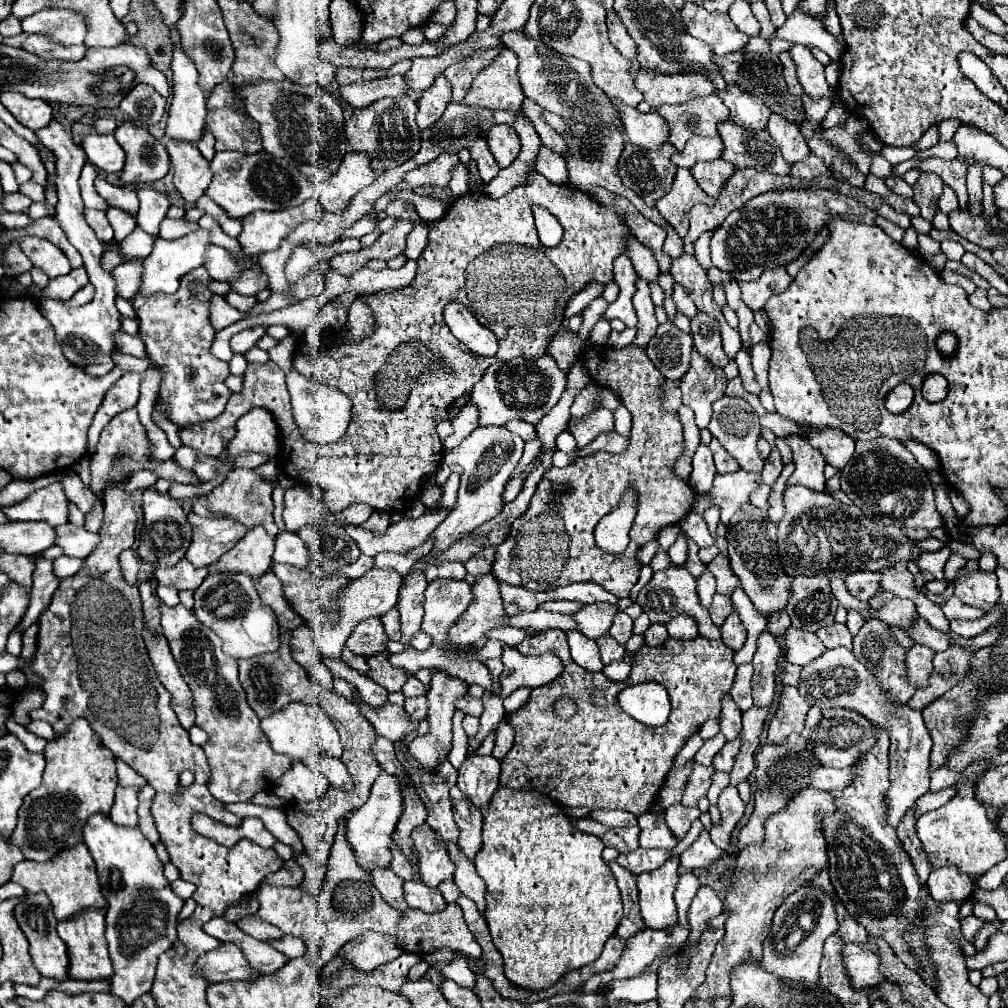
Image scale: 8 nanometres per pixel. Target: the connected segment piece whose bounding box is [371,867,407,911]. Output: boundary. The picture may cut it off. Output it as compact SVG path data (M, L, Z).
M375 867L371 877L373 877L375 887L383 895L383 899L393 909L399 909L399 911L405 911L407 909L407 903L403 899L403 887L401 887L403 881L391 869L387 869L387 867Z

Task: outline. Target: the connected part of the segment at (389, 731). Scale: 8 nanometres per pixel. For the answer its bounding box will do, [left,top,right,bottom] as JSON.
[353,691,421,743]

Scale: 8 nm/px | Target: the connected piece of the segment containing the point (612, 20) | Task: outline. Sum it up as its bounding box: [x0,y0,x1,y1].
[607,9,635,59]

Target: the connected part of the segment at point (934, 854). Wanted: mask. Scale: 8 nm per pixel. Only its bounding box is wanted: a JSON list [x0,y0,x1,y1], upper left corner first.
[917,777,1007,877]

